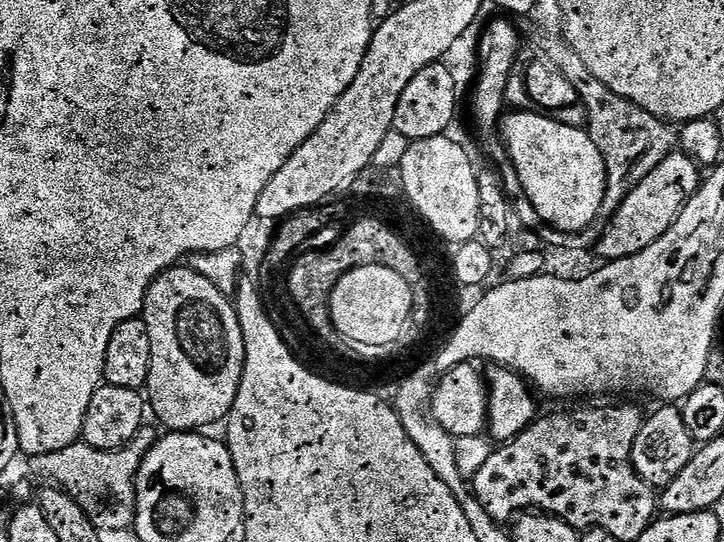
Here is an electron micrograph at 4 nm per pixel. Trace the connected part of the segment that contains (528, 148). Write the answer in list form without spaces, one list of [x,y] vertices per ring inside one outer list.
[[[509,111],[502,120],[502,140],[512,144],[510,163],[522,182],[527,203],[532,203],[547,227],[557,232],[584,232],[604,212],[606,162],[583,127],[575,128],[563,124],[560,118],[531,111]]]

